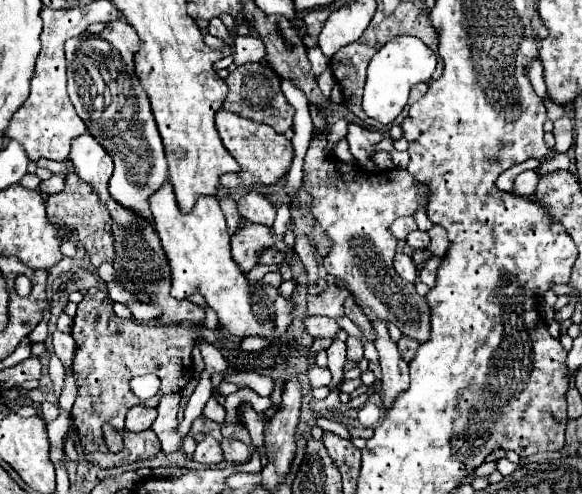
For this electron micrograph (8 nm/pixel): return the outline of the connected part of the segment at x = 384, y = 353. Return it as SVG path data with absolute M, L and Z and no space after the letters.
M381 319L371 321L373 331L375 331L375 347L379 351L379 365L383 369L383 405L389 407L393 405L397 393L401 389L409 387L409 369L407 363L403 361L397 343L391 339L387 331L387 323Z

